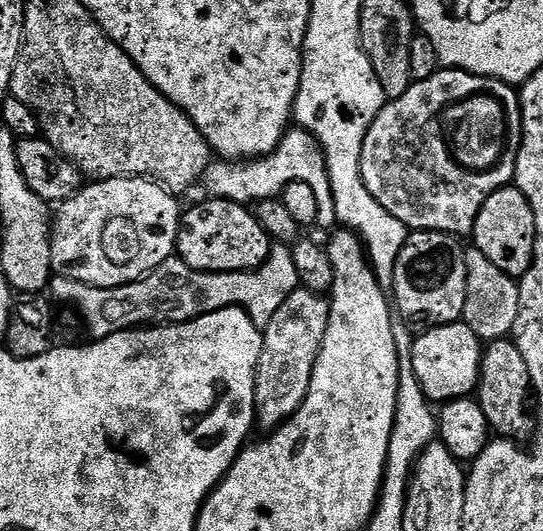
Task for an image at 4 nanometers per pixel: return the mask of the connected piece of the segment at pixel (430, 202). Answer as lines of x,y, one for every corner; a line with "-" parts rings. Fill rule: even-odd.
443,68
427,80
416,80
410,90
401,98
384,103
379,116
373,122
369,134
363,143
363,181
373,198
397,218
412,233
444,232
447,236
467,238
475,231
475,223
485,206
485,202
497,190
510,185
515,179
515,157
504,155
495,168
488,172
470,172
455,161
452,145
443,137
443,124
439,115
443,104
451,100
451,88
481,88
487,94
493,94
503,104
508,113
520,111
519,92
510,84
500,84
497,80
488,80
486,76
474,76
472,72
462,72
460,68

